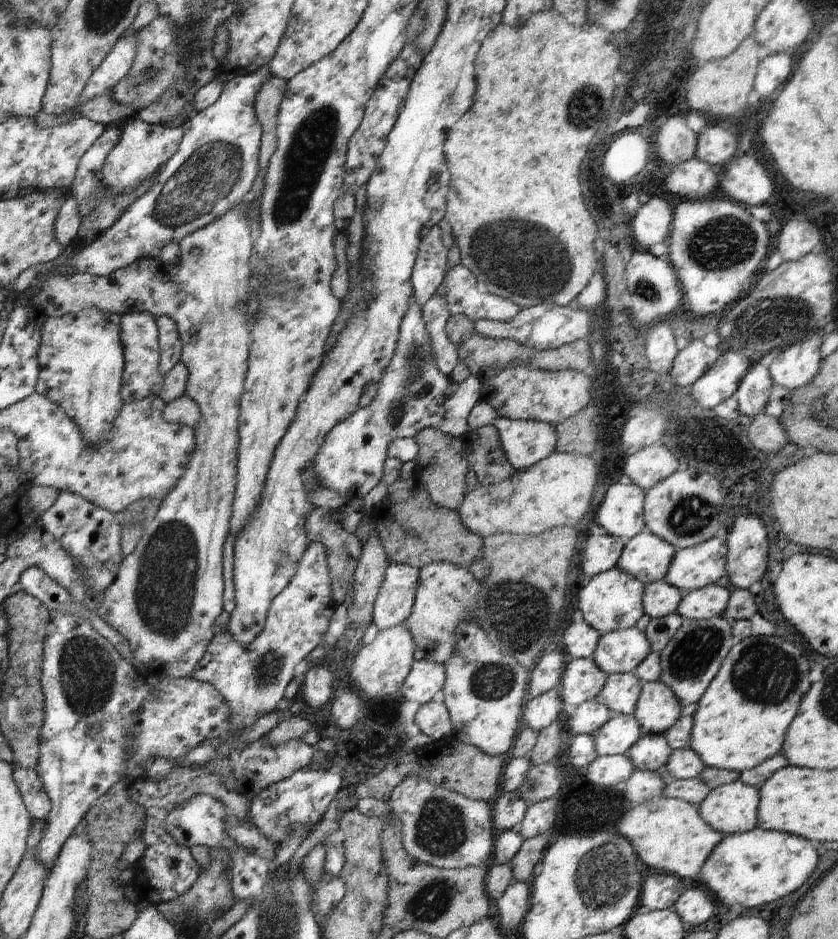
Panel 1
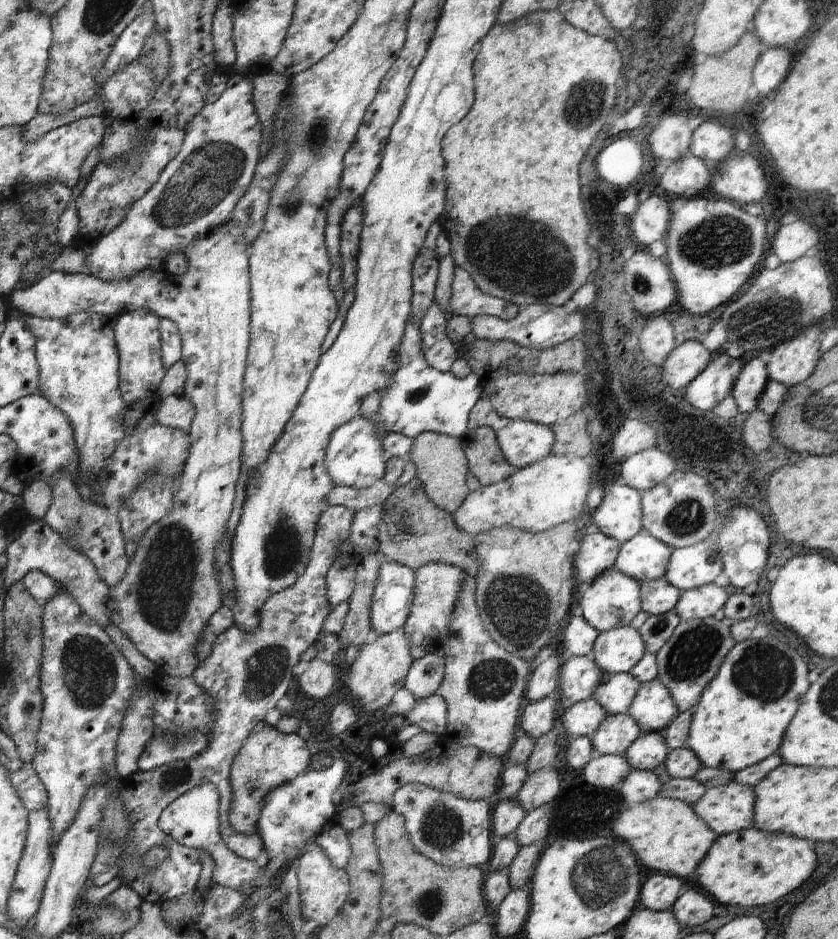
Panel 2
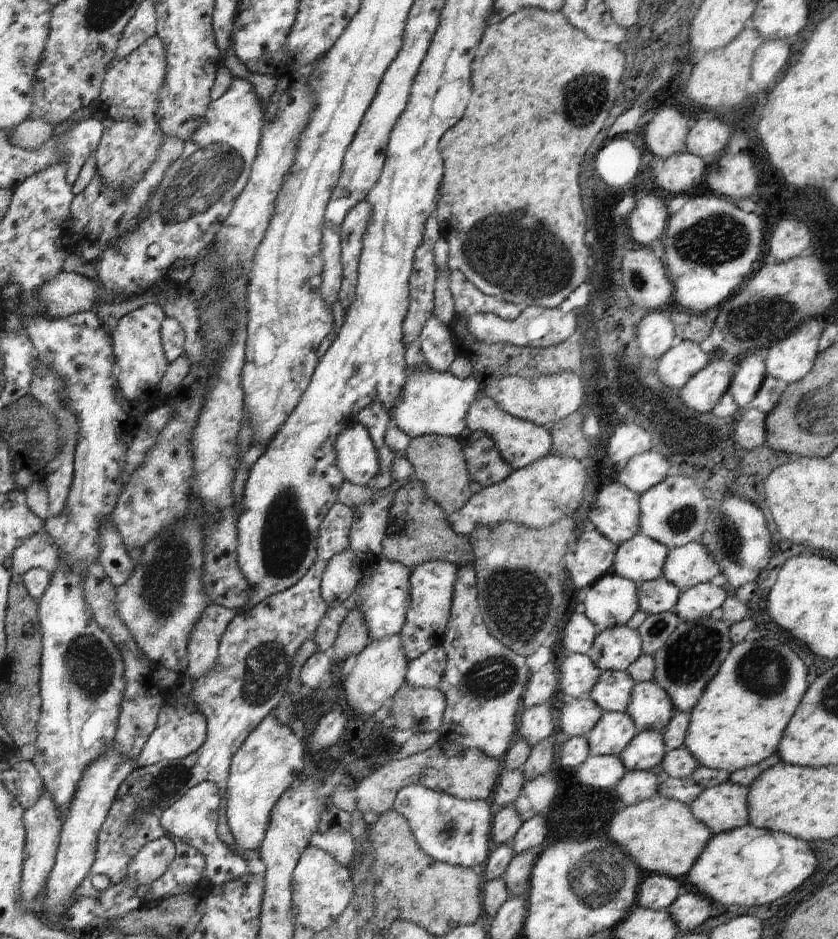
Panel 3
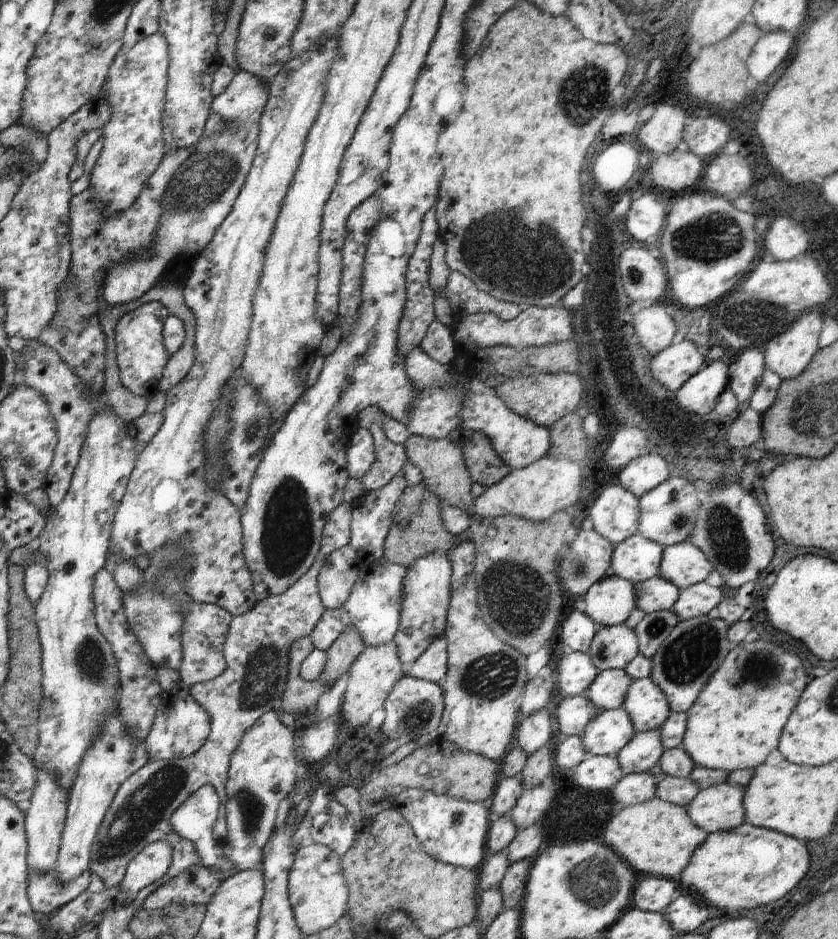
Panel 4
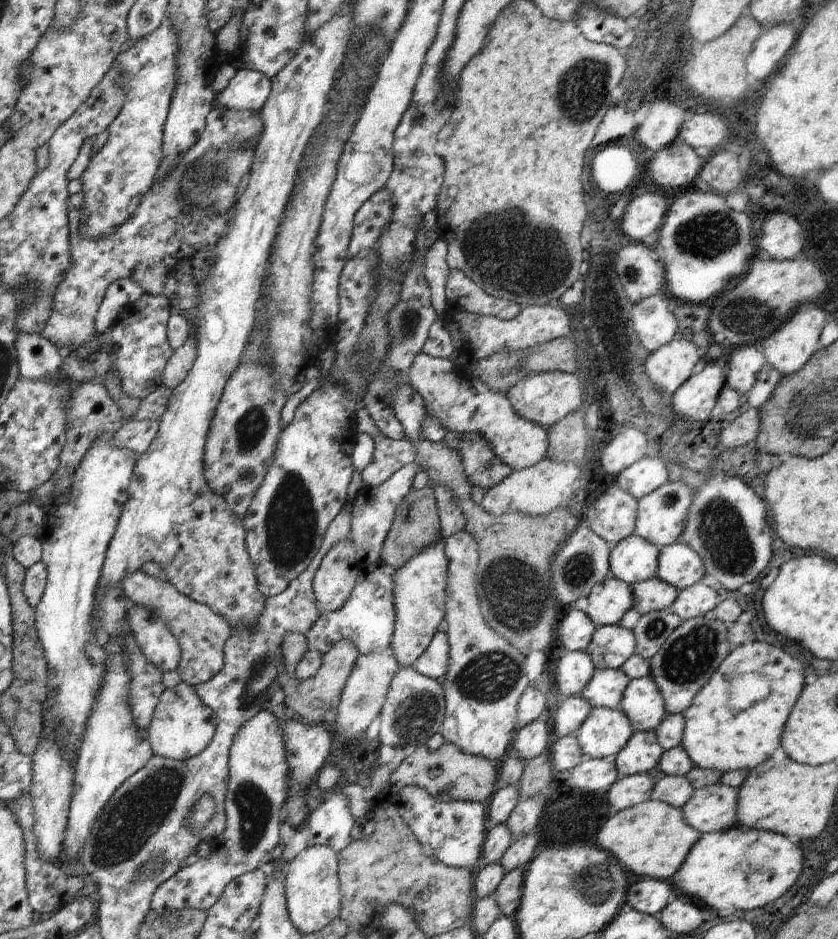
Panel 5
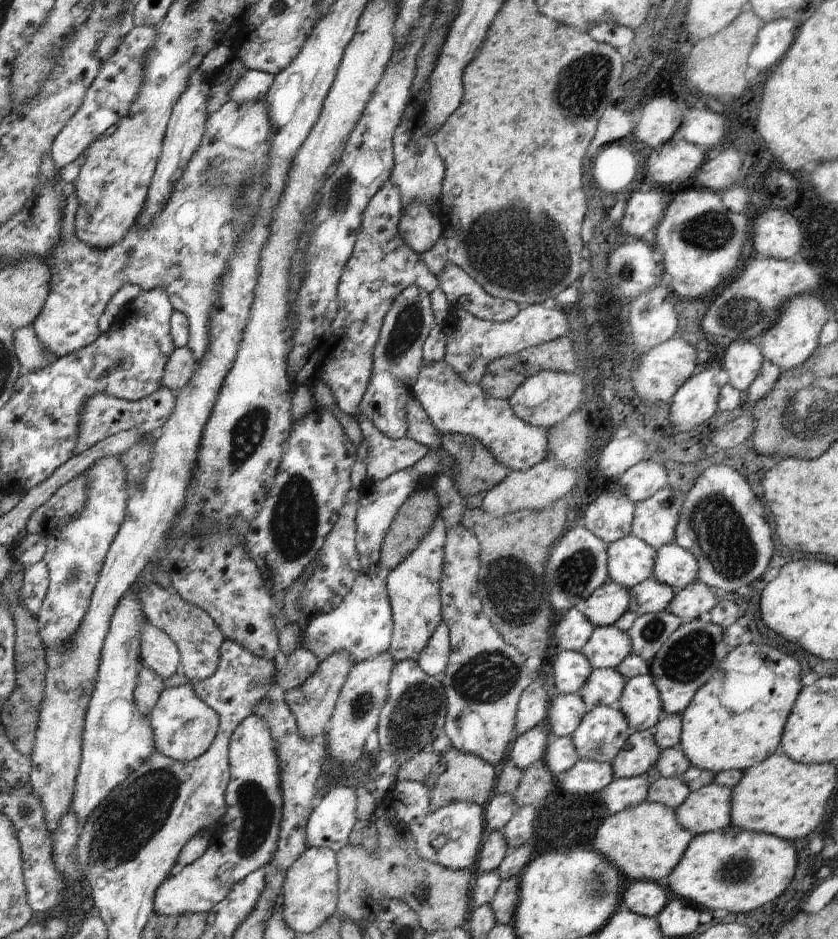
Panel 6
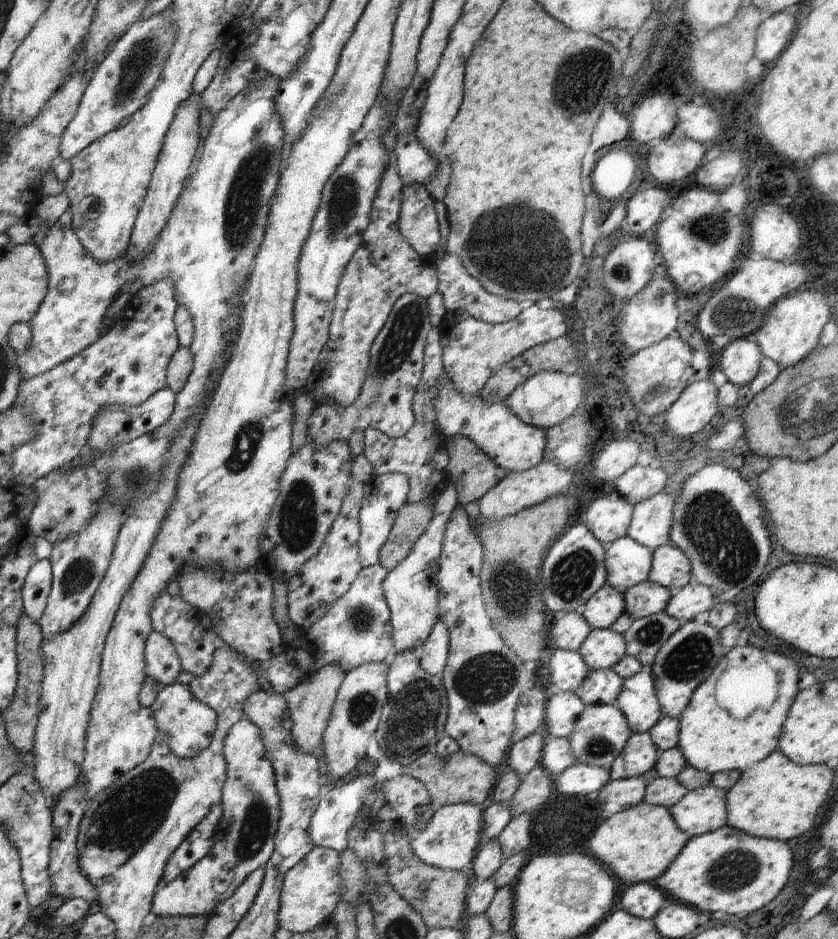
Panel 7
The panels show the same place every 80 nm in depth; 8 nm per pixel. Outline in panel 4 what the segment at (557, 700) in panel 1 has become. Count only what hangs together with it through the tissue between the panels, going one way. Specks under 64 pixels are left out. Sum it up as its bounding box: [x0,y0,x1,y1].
[514,709,554,754]

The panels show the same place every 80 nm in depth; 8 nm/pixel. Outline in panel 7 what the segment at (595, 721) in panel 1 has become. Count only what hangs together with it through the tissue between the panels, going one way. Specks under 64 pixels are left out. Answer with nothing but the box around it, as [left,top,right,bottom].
[543,692,585,737]

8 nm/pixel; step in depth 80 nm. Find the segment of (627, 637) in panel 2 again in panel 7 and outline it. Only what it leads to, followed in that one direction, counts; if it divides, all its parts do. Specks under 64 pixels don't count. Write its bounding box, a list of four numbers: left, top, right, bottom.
[577,629,627,671]

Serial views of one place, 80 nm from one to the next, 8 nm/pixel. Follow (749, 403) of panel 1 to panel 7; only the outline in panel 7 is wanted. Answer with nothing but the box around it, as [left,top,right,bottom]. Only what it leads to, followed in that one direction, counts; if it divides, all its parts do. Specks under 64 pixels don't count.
[719,338,762,387]

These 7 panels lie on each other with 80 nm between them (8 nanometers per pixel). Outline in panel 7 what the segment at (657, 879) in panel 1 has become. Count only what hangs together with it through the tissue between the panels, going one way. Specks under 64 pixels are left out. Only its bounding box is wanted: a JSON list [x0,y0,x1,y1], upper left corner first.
[620,882,669,919]

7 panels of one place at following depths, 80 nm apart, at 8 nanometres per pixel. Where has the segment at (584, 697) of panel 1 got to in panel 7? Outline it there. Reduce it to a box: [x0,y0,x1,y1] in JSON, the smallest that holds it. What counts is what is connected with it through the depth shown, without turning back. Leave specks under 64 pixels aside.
[549,649,590,692]

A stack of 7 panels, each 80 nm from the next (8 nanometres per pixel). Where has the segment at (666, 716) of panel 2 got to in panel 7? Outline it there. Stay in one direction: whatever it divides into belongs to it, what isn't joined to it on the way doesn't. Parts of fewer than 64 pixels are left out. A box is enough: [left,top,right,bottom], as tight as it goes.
[615,666,663,733]

